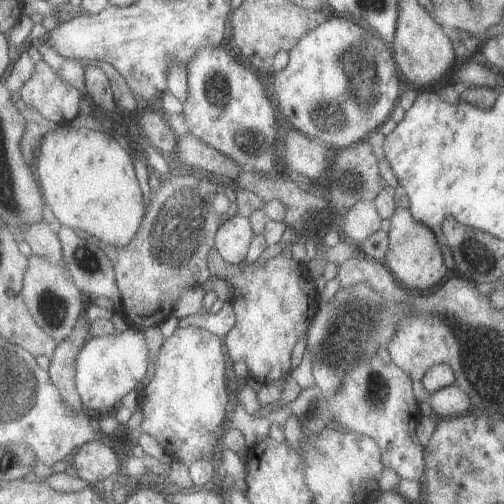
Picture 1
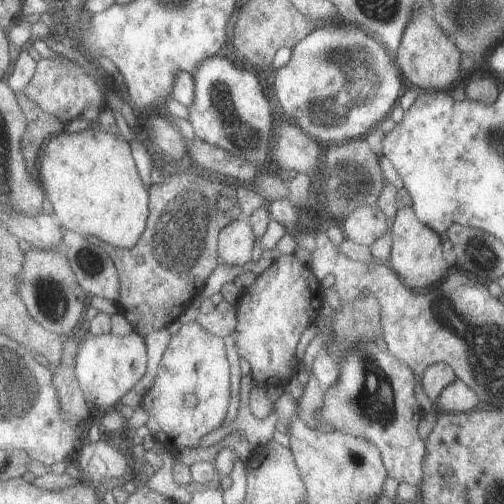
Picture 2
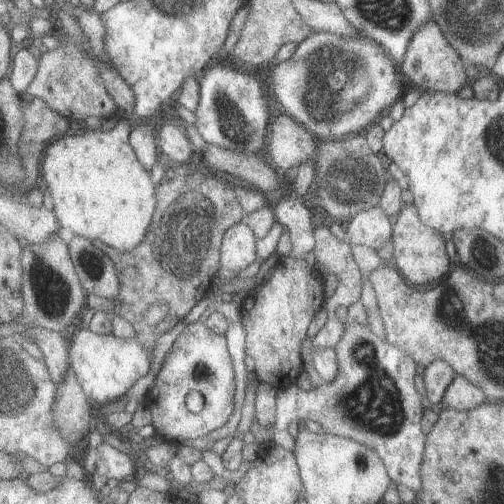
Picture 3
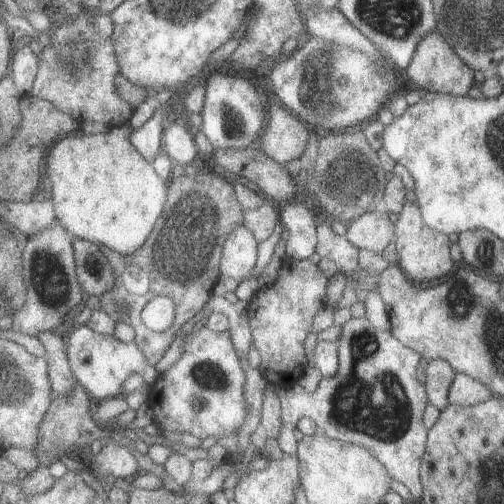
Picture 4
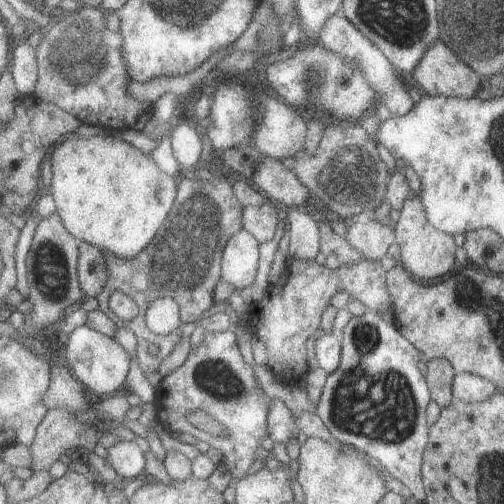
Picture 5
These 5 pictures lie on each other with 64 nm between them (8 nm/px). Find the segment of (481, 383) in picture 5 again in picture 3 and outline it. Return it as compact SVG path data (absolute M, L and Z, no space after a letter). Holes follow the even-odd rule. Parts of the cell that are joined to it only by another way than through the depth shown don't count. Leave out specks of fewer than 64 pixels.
M463 376L453 378L453 382L447 386L443 400L441 400L443 406L457 410L457 412L473 410L473 408L481 406L483 402L485 402L483 392L477 386L473 386L469 380L465 380Z

